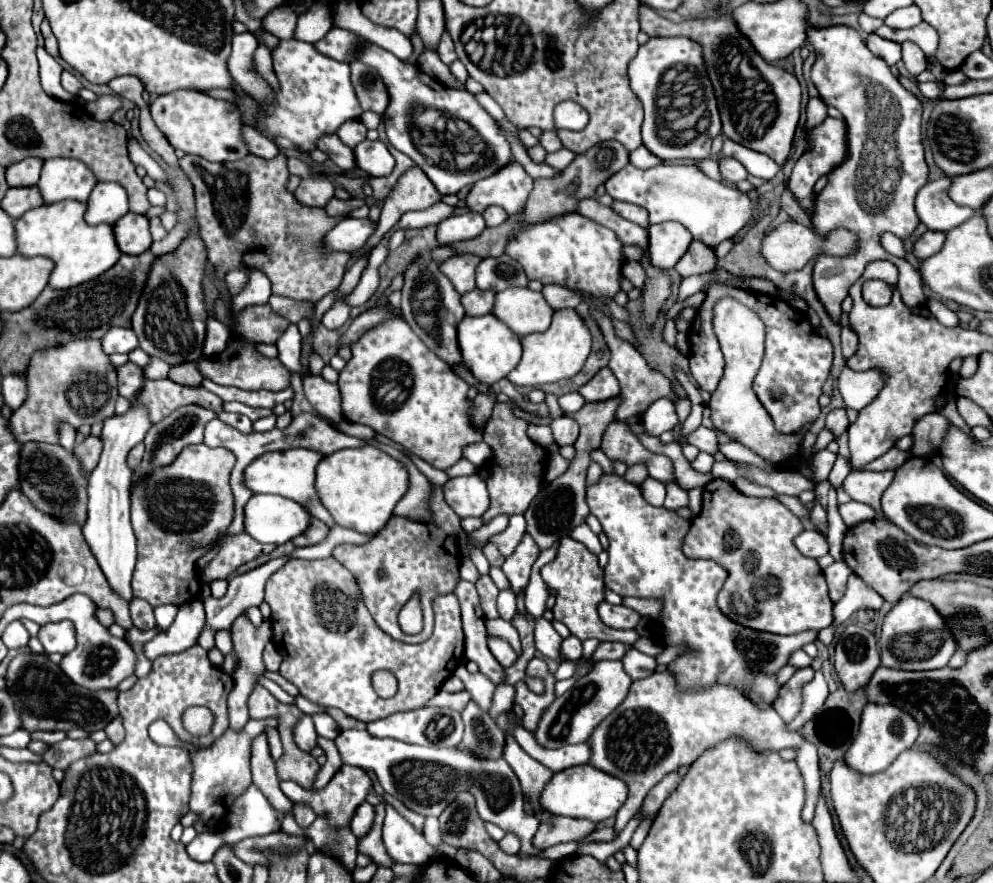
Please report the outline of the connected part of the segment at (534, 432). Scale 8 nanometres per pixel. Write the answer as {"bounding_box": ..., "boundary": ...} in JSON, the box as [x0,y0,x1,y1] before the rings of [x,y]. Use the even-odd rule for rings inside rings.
{"bounding_box":[528,424,554,448],"boundary":[[[530,424],[530,426],[528,426],[528,436],[532,438],[532,442],[538,442],[538,444],[544,446],[544,448],[550,446],[550,444],[554,444],[550,426],[534,426],[534,424]]]}

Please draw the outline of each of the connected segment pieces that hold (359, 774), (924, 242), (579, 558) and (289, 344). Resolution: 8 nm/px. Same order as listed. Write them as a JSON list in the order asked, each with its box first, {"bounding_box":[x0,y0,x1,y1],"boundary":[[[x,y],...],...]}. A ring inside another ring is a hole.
[{"bounding_box":[280,766,372,826],"boundary":[[[342,766],[342,768],[334,774],[334,778],[328,782],[328,786],[322,788],[322,790],[318,790],[318,792],[304,790],[304,788],[300,788],[300,786],[294,784],[294,782],[280,782],[280,790],[282,790],[292,802],[306,802],[306,804],[310,804],[316,814],[326,814],[332,826],[348,826],[348,822],[350,822],[354,810],[358,808],[358,804],[362,804],[362,802],[366,800],[370,788],[372,788],[372,782],[370,782],[368,774],[366,774],[364,770],[360,770],[360,768],[356,768],[356,766]]]},{"bounding_box":[914,230,946,260],"boundary":[[[928,230],[916,244],[914,244],[914,254],[922,260],[934,256],[938,250],[942,250],[946,242],[946,232],[932,232]]]},{"bounding_box":[540,536,638,644],"boundary":[[[564,536],[560,542],[560,550],[554,562],[546,564],[540,570],[540,574],[548,588],[556,592],[556,604],[554,604],[554,620],[562,622],[572,636],[580,640],[596,638],[600,642],[616,641],[624,644],[634,644],[638,640],[638,632],[630,630],[616,630],[606,626],[598,616],[598,604],[604,602],[604,582],[602,582],[602,568],[598,566],[598,556],[592,554],[582,542],[572,540],[570,536]]]},{"bounding_box":[278,324,312,378],"boundary":[[[290,324],[288,330],[280,336],[280,340],[278,340],[278,358],[290,372],[300,374],[302,378],[312,376],[310,368],[306,368],[302,364],[302,338],[300,338],[300,332],[298,332],[296,324]]]}]

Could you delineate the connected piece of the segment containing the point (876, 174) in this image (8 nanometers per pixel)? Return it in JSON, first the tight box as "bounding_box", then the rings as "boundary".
{"bounding_box":[808,26,928,324],"boundary":[[[832,26],[824,30],[808,30],[808,38],[816,48],[812,82],[818,88],[820,98],[842,112],[848,140],[846,160],[828,172],[828,184],[816,196],[810,218],[814,230],[820,230],[820,234],[828,234],[834,226],[844,226],[860,234],[860,250],[852,254],[852,258],[838,260],[824,258],[822,254],[816,260],[812,274],[814,292],[832,322],[840,324],[840,304],[848,296],[848,288],[864,274],[866,264],[874,260],[890,260],[898,268],[898,290],[904,304],[924,304],[926,296],[920,272],[916,272],[906,260],[890,256],[880,244],[884,232],[892,232],[900,240],[906,240],[920,224],[914,210],[914,198],[920,186],[928,182],[920,130],[922,104],[912,92],[900,86],[888,64],[868,52],[860,32],[846,26]]]}

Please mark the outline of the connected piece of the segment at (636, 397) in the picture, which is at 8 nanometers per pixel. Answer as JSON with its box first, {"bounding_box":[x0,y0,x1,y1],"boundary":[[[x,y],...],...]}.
{"bounding_box":[592,308,680,420],"boundary":[[[592,308],[592,314],[596,314],[596,320],[600,322],[600,328],[604,330],[604,336],[608,338],[608,346],[610,346],[610,350],[612,350],[610,368],[612,368],[612,372],[614,372],[614,376],[618,378],[620,388],[622,388],[622,392],[620,392],[620,398],[622,398],[622,400],[620,400],[620,404],[618,404],[618,408],[616,408],[616,420],[640,418],[640,416],[648,410],[648,406],[654,404],[654,402],[660,400],[660,398],[668,398],[668,400],[676,402],[680,396],[674,392],[670,380],[668,380],[666,376],[662,376],[660,372],[654,372],[630,342],[616,338],[610,318],[602,316],[602,312],[598,312],[598,310],[594,310],[594,308]]]}

